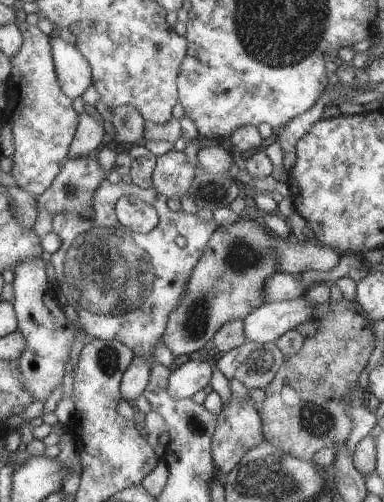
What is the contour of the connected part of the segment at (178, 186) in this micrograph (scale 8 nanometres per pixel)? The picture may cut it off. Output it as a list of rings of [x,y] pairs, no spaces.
[[[170,150],[158,156],[153,173],[154,187],[167,199],[182,199],[196,177],[199,168],[187,161],[183,151]]]

